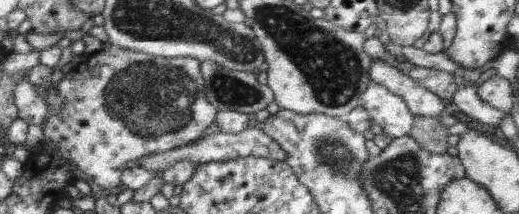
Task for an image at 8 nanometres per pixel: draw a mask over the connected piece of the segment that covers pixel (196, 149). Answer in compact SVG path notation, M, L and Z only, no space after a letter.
M249 127L242 132L237 133L222 133L217 130L208 131L196 142L174 147L163 153L150 153L144 157L138 158L138 166L150 172L156 170L164 170L174 166L174 162L196 162L196 164L210 162L210 161L226 161L228 159L235 159L238 157L264 157L273 158L280 161L286 160L288 154L286 150L282 149L282 145L272 139L270 135L264 133L262 129L256 127Z

